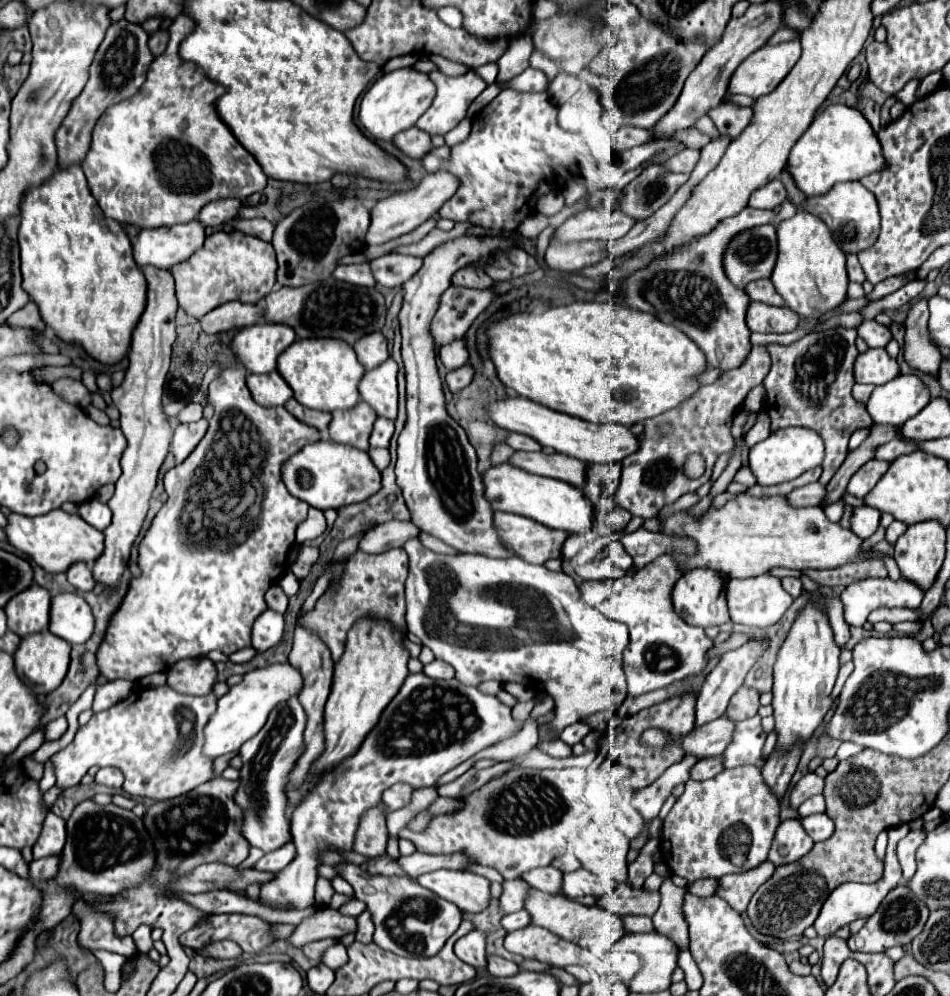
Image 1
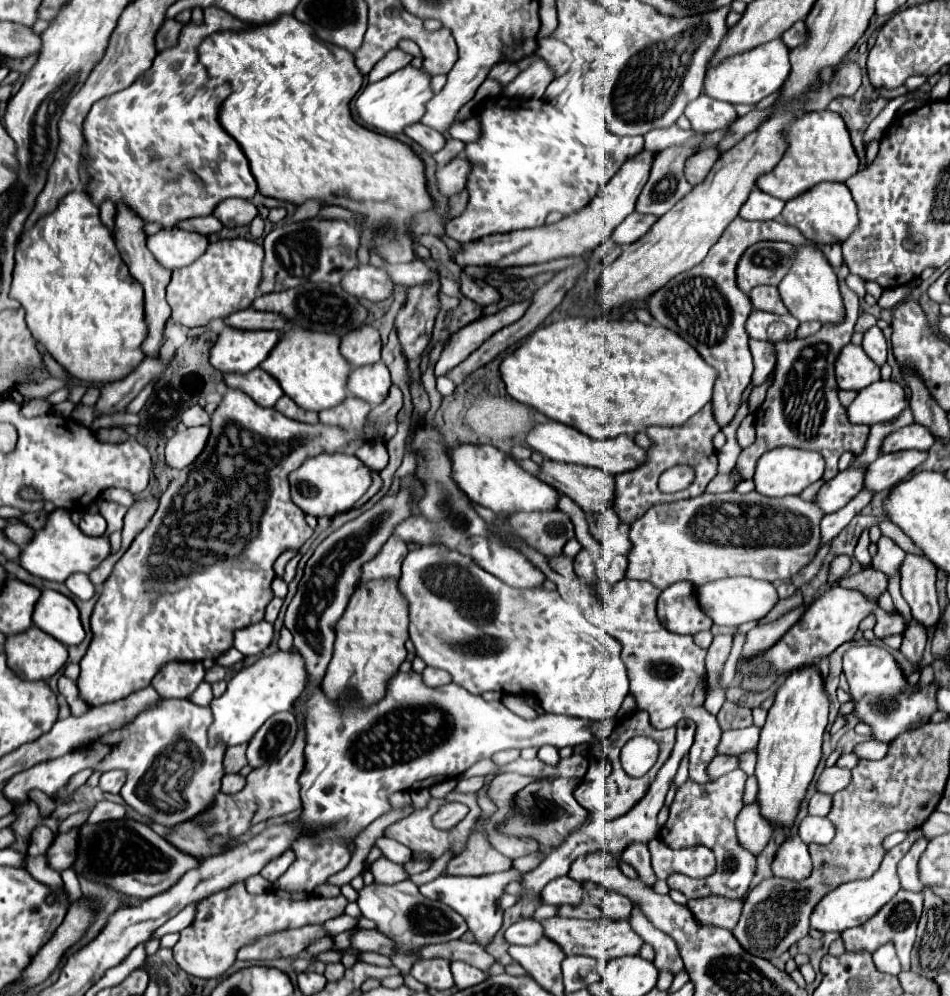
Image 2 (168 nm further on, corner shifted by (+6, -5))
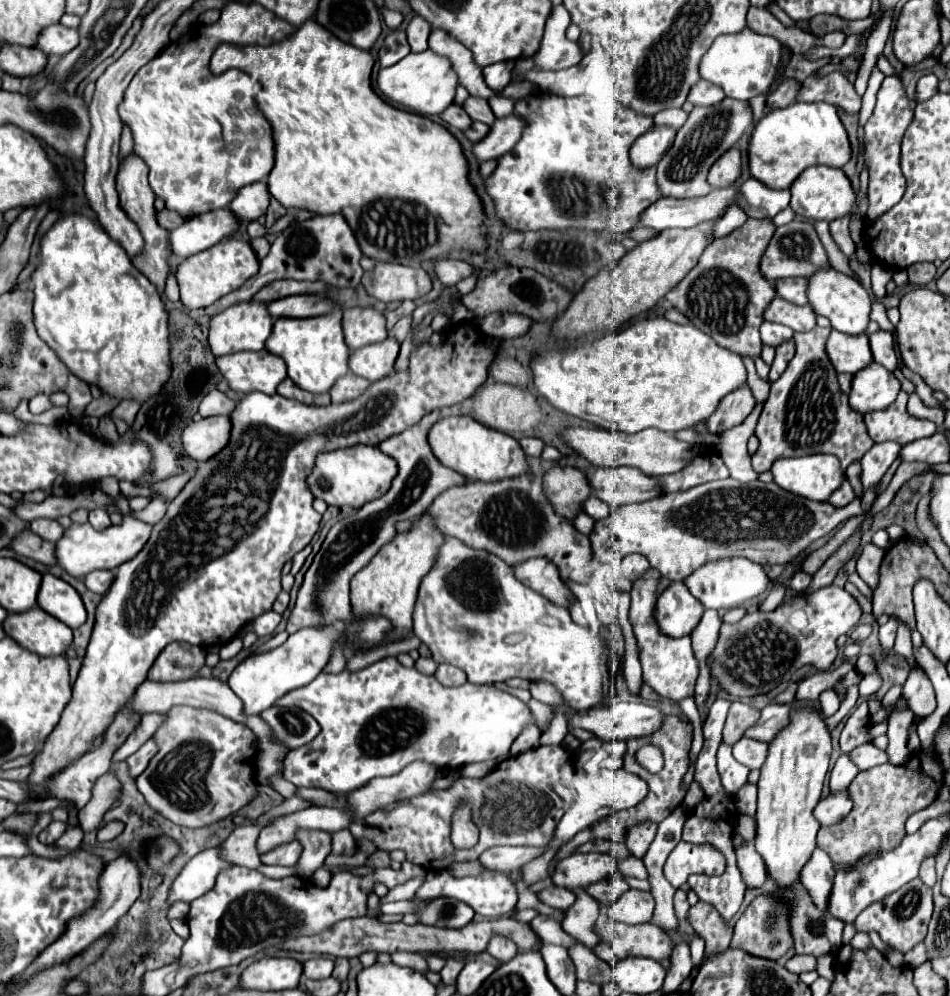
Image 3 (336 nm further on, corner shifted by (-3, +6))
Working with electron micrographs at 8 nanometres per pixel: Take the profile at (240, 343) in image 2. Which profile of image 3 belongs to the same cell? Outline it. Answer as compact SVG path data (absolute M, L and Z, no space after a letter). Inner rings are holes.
M247 301L239 305L231 305L217 313L209 325L209 347L215 357L237 353L237 351L259 351L265 345L265 339L271 335L273 317L263 309L263 303Z

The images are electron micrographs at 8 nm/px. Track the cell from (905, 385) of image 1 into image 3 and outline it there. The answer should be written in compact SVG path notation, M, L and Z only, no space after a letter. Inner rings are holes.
M871 363L863 371L853 375L849 405L859 413L879 411L889 407L899 391L901 385L897 377L877 363Z

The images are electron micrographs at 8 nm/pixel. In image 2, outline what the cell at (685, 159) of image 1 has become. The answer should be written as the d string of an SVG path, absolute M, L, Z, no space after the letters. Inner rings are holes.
M706 148L706 150L700 150L694 156L690 156L690 160L686 160L686 180L692 186L702 182L718 156L720 154L716 148Z

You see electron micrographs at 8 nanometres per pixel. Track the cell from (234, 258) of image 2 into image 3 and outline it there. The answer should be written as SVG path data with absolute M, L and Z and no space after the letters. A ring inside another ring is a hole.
M223 239L221 243L201 251L193 257L187 257L177 271L177 283L181 289L181 303L187 309L203 309L213 305L223 295L239 289L249 277L259 271L259 261L253 247L247 241L239 239Z

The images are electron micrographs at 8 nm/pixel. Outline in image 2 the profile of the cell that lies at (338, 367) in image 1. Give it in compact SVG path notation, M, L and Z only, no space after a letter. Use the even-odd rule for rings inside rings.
M292 326L282 334L280 344L260 366L280 382L284 394L290 396L300 408L320 412L342 404L342 400L346 400L348 396L346 382L352 372L352 366L342 358L338 346L340 338L334 334L310 332Z

